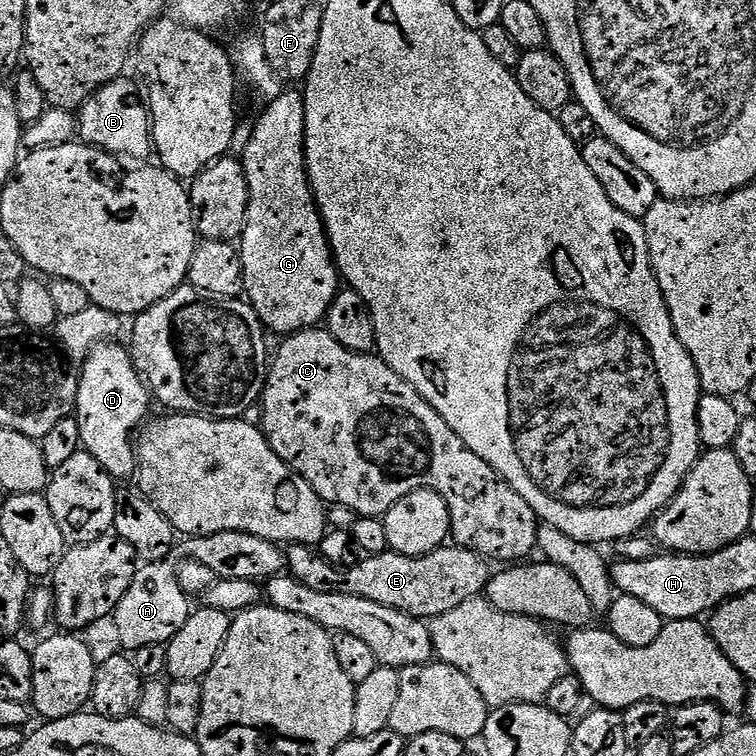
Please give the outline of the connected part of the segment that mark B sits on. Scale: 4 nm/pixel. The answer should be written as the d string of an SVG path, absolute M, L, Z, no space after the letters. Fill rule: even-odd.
M129 78L112 80L85 102L78 112L78 136L93 148L124 156L144 156L153 151L152 117L142 88Z

